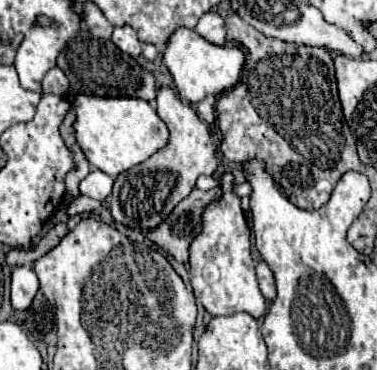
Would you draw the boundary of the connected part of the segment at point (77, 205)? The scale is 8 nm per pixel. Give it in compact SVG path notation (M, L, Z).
M80 195L80 197L76 197L76 199L68 205L68 215L72 217L72 215L78 215L78 213L92 213L92 211L96 211L98 207L100 207L100 201Z

